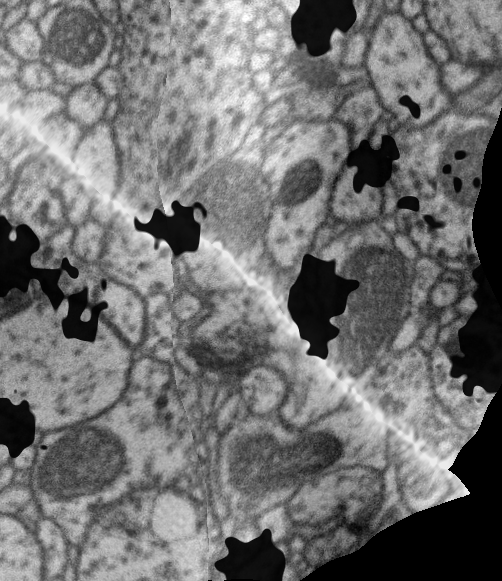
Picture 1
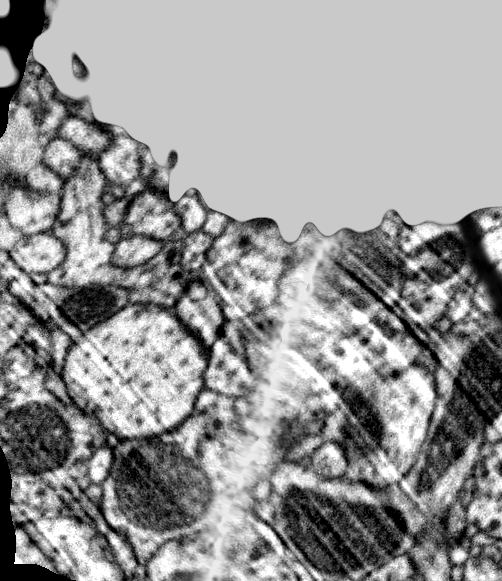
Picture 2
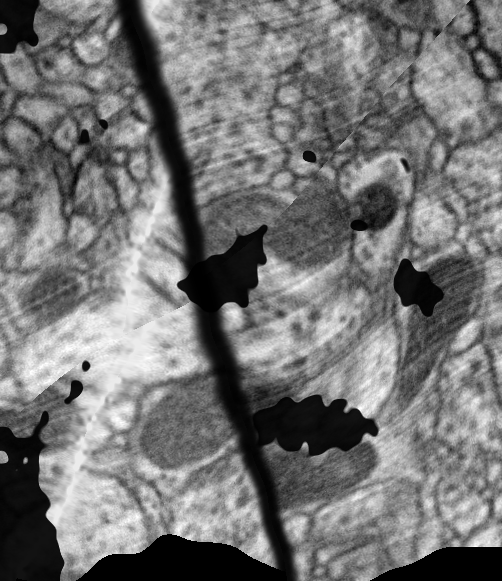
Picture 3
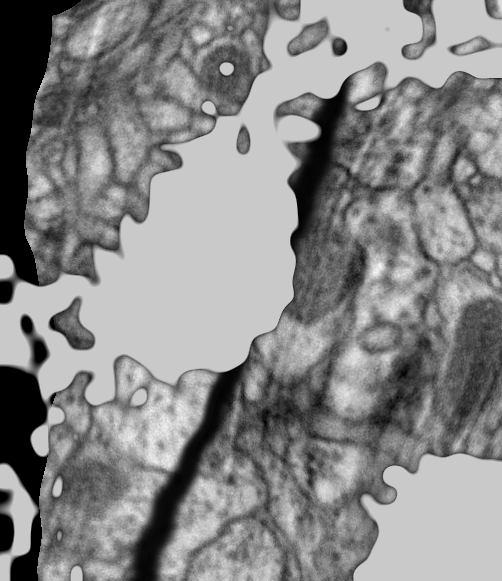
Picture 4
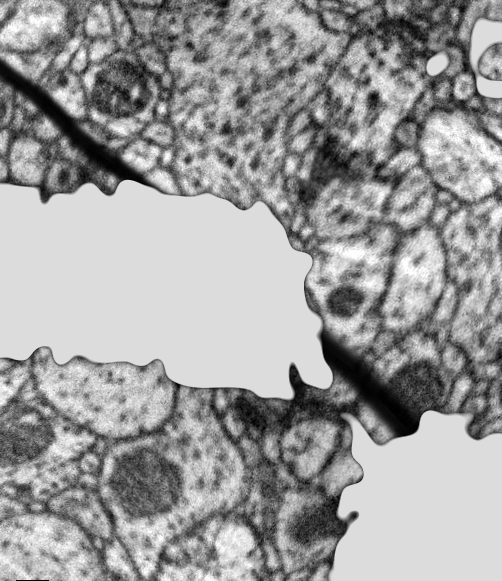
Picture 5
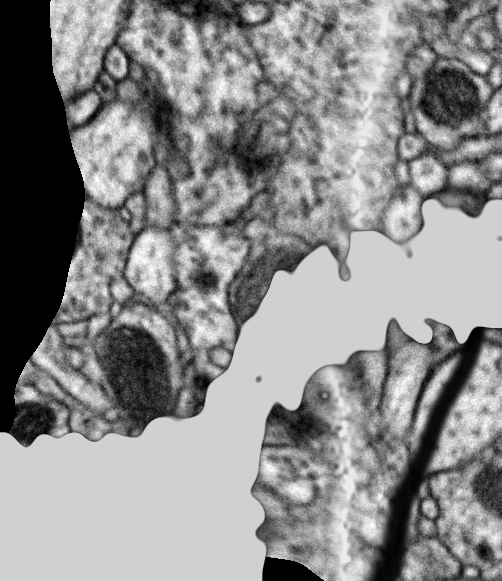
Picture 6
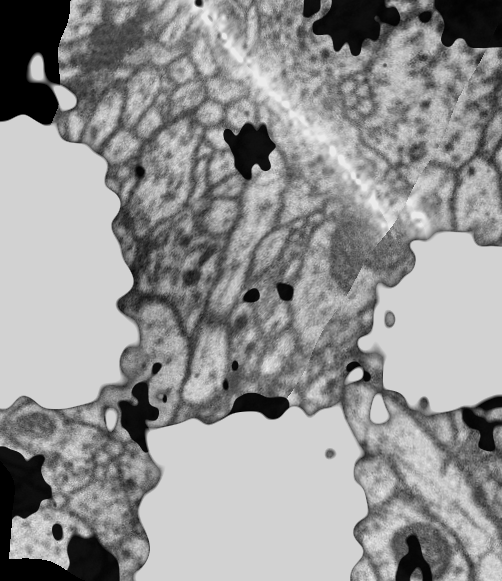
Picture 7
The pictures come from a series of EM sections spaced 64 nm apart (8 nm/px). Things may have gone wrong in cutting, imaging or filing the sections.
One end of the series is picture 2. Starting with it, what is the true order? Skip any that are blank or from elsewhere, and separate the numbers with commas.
2, 3, 1, 5, 6, 4, 7

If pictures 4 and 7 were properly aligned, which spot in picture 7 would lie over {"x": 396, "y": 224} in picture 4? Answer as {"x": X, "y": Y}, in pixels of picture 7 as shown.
{"x": 439, "y": 201}

